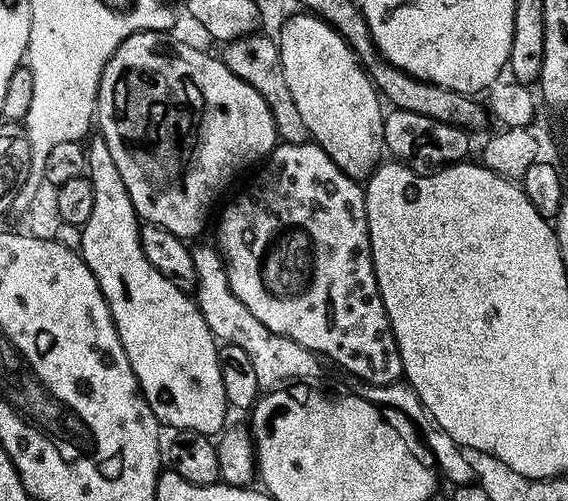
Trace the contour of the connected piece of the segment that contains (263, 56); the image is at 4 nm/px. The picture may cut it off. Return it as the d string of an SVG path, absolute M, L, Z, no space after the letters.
M255 32L242 38L232 39L221 47L222 63L244 80L244 84L252 84L260 96L264 96L264 104L272 112L272 120L276 120L279 139L283 142L300 144L310 138L308 128L304 128L304 120L300 120L300 111L296 108L296 100L292 100L292 92L288 92L288 83L284 80L284 68L280 64L280 52L277 41L273 37Z

